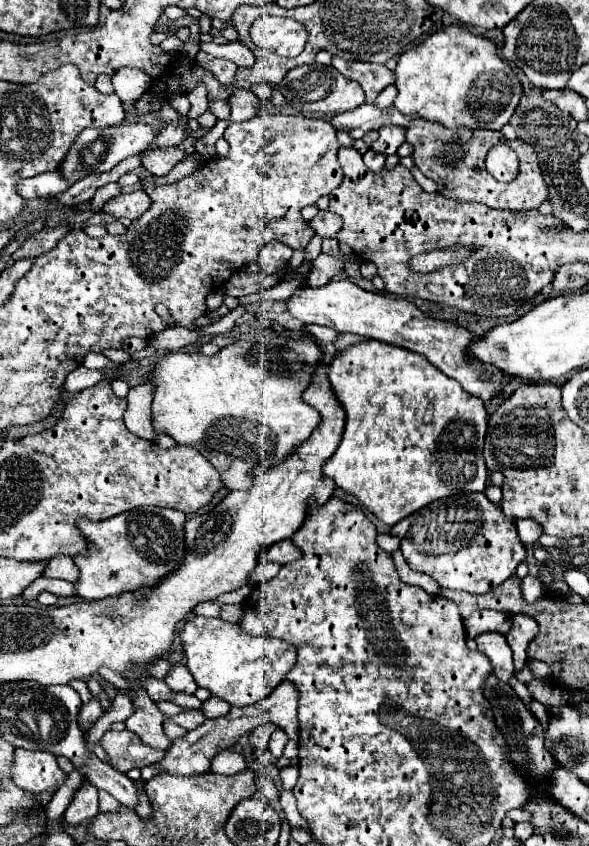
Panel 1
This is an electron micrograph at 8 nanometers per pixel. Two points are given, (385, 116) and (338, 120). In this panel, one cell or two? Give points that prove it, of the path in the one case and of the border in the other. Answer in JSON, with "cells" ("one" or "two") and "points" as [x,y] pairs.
{"cells":"one","points":[[361,120]]}

